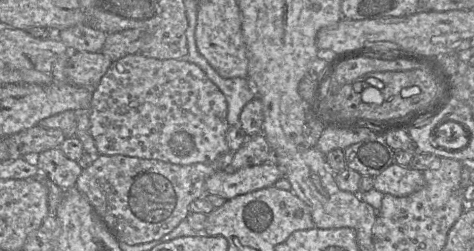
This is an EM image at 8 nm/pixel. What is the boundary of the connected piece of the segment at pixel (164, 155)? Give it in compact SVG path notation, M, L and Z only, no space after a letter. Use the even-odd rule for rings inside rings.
M136 53L113 61L93 91L89 108L89 120L91 135L101 155L124 155L144 159L156 159L178 165L190 165L194 163L213 163L231 154L225 139L229 124L227 122L227 101L224 94L198 65L182 59L159 60Z

